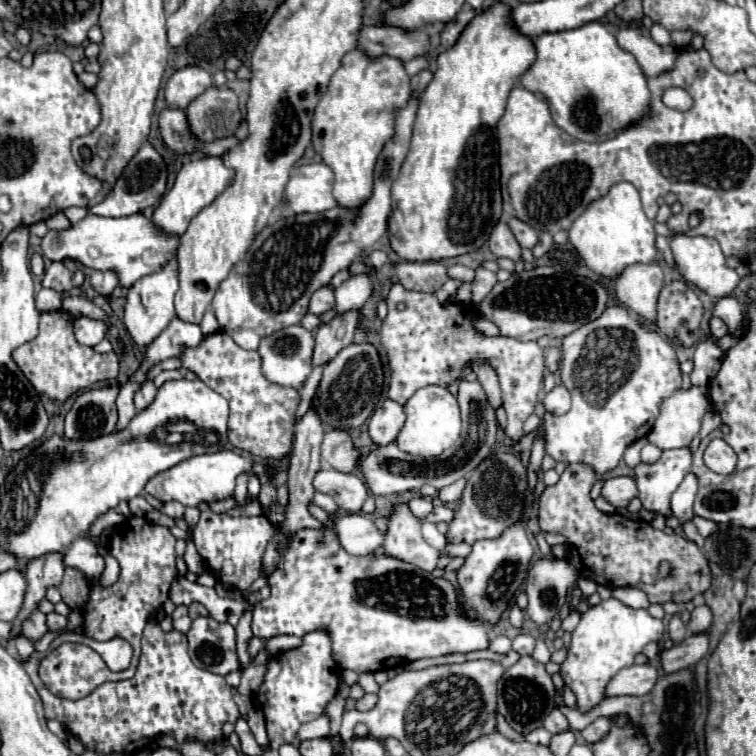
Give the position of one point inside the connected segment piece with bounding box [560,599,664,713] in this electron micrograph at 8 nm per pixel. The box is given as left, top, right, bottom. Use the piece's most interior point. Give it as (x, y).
(609, 636)

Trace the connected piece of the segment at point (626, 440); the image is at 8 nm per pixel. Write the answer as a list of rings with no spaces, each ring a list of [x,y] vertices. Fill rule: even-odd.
[[[616,305],[608,307],[596,321],[582,325],[578,331],[570,333],[562,341],[562,363],[560,363],[562,383],[572,395],[572,407],[564,415],[544,413],[542,431],[546,439],[546,453],[556,461],[588,463],[598,475],[612,471],[624,455],[624,449],[646,437],[660,413],[660,403],[680,389],[680,369],[672,343],[664,335],[648,329],[638,319],[634,319],[628,309]]]

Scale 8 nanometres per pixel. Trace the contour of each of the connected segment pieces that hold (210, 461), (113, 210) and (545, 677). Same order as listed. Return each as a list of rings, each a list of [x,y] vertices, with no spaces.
[[[222,449],[218,453],[206,453],[200,457],[190,457],[188,461],[182,461],[180,465],[174,465],[172,469],[166,469],[164,473],[158,473],[148,481],[146,493],[160,501],[178,501],[186,507],[196,507],[200,503],[214,503],[222,501],[234,495],[236,477],[246,473],[252,475],[252,465],[258,463],[252,455],[242,455],[230,449]]]
[[[146,141],[140,147],[140,151],[132,157],[132,161],[126,165],[124,173],[120,175],[120,179],[116,181],[116,185],[112,187],[112,191],[104,197],[104,201],[100,201],[98,205],[94,205],[90,211],[94,215],[102,215],[102,217],[124,217],[124,215],[138,213],[142,209],[156,207],[160,203],[162,195],[166,193],[166,183],[168,183],[168,167],[166,167],[166,161]]]
[[[522,657],[518,663],[506,669],[498,685],[498,713],[508,721],[512,729],[516,729],[518,733],[530,733],[542,727],[542,721],[554,707],[554,683],[542,663],[534,661],[532,657]]]

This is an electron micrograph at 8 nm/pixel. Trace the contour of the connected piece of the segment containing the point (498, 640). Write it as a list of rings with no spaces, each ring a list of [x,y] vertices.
[[[504,635],[492,637],[488,649],[494,651],[494,653],[508,653],[508,651],[512,649],[512,639],[510,639],[510,637],[504,637]]]

